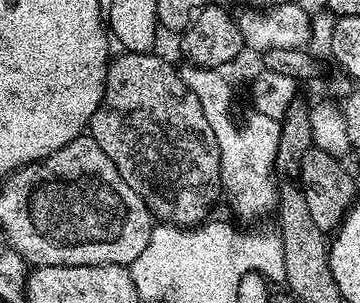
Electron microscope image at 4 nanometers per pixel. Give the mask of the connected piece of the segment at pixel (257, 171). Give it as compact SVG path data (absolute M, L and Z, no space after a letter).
M185 65L180 68L181 80L199 97L199 105L203 105L203 114L207 117L207 125L211 125L211 133L215 133L215 141L219 145L219 165L221 166L221 186L224 198L233 202L233 211L241 219L251 219L261 215L264 211L272 212L279 203L279 180L275 174L277 170L277 150L281 125L278 120L263 117L263 113L253 111L245 119L242 127L237 127L233 115L229 112L229 87L221 83L222 72L212 67L195 67Z

